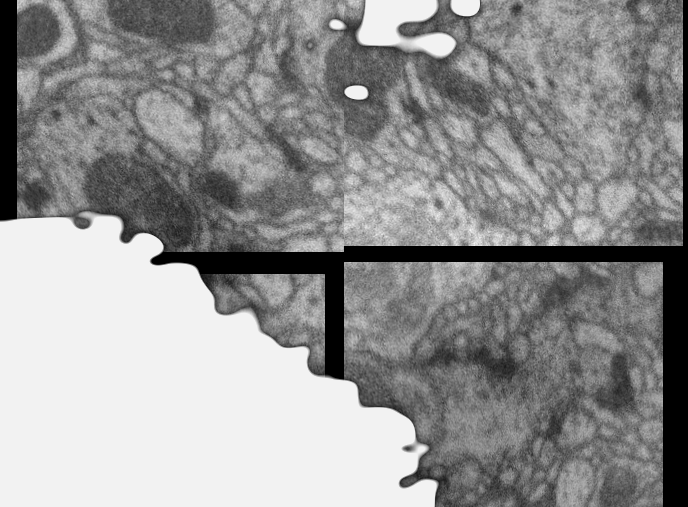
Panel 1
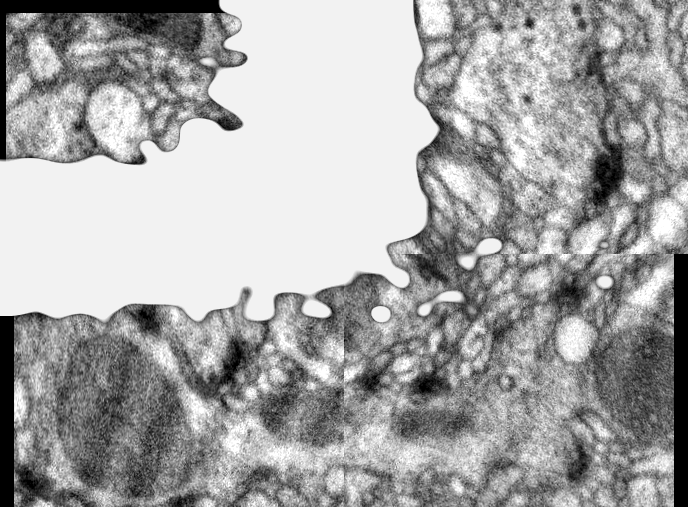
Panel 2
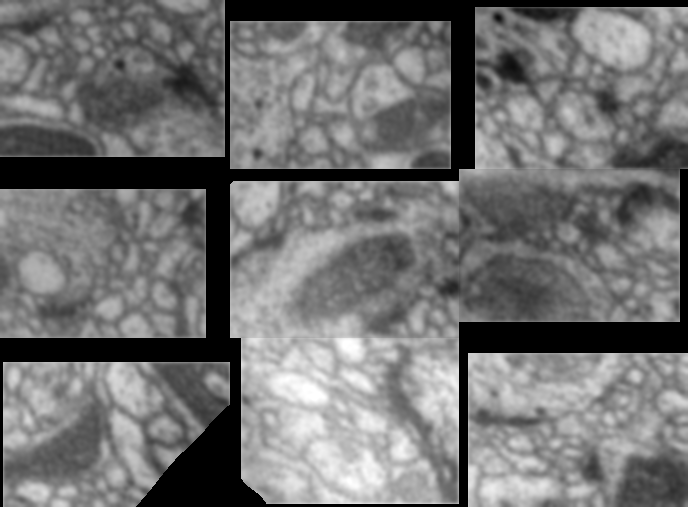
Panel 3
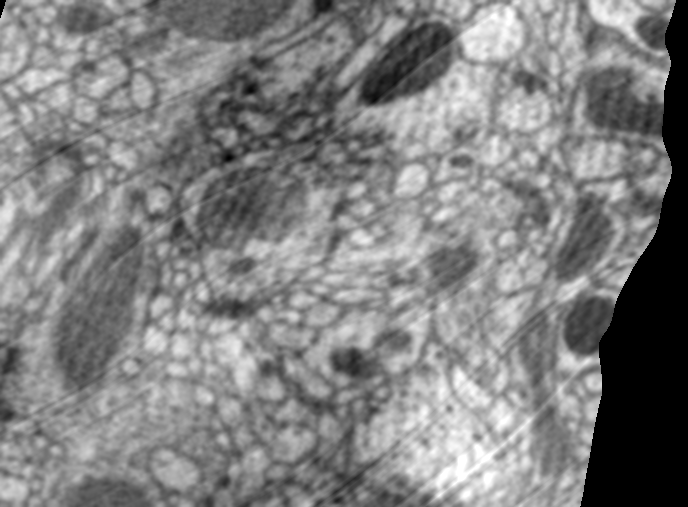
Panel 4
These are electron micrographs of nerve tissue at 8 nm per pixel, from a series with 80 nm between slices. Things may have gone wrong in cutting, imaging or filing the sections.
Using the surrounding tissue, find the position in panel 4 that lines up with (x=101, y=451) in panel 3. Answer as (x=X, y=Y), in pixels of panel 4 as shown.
(x=611, y=217)

